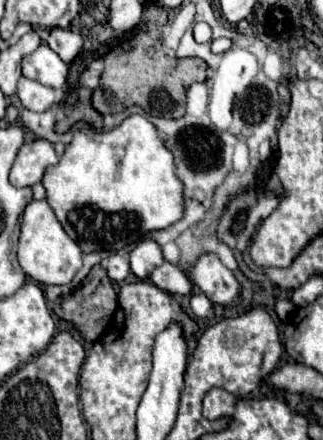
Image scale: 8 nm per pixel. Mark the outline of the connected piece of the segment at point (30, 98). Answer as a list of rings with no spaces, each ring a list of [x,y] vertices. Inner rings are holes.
[[[22,76],[18,80],[18,98],[24,108],[28,108],[32,112],[44,112],[46,108],[50,108],[54,104],[56,94],[52,88]]]

